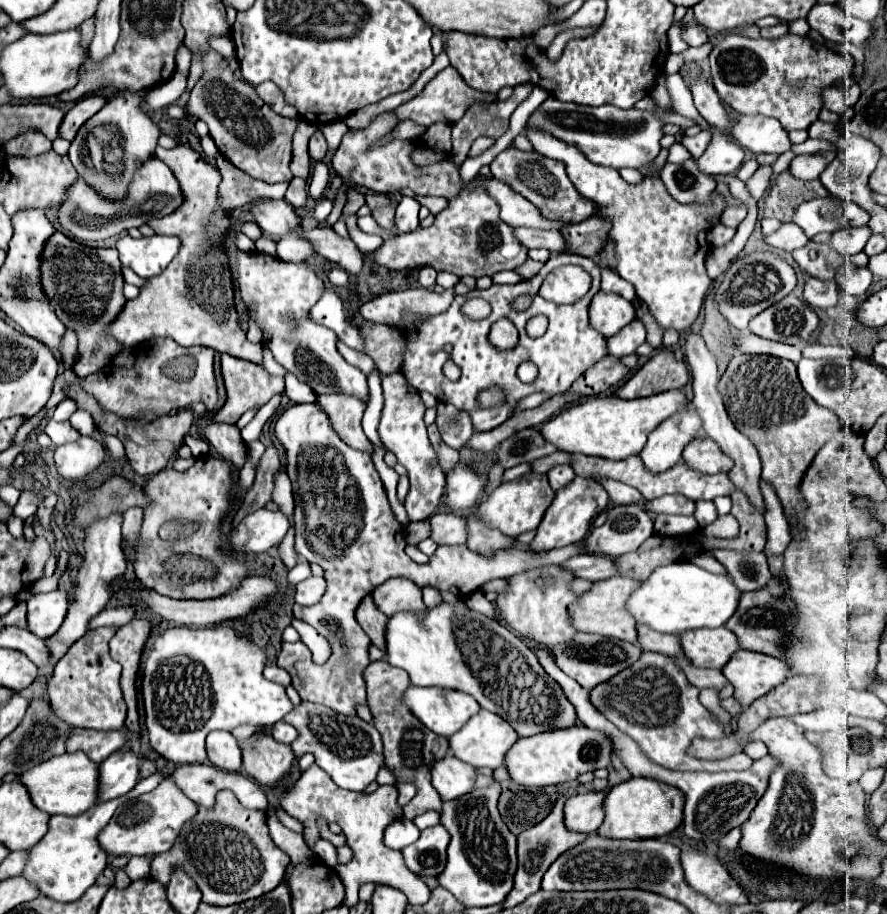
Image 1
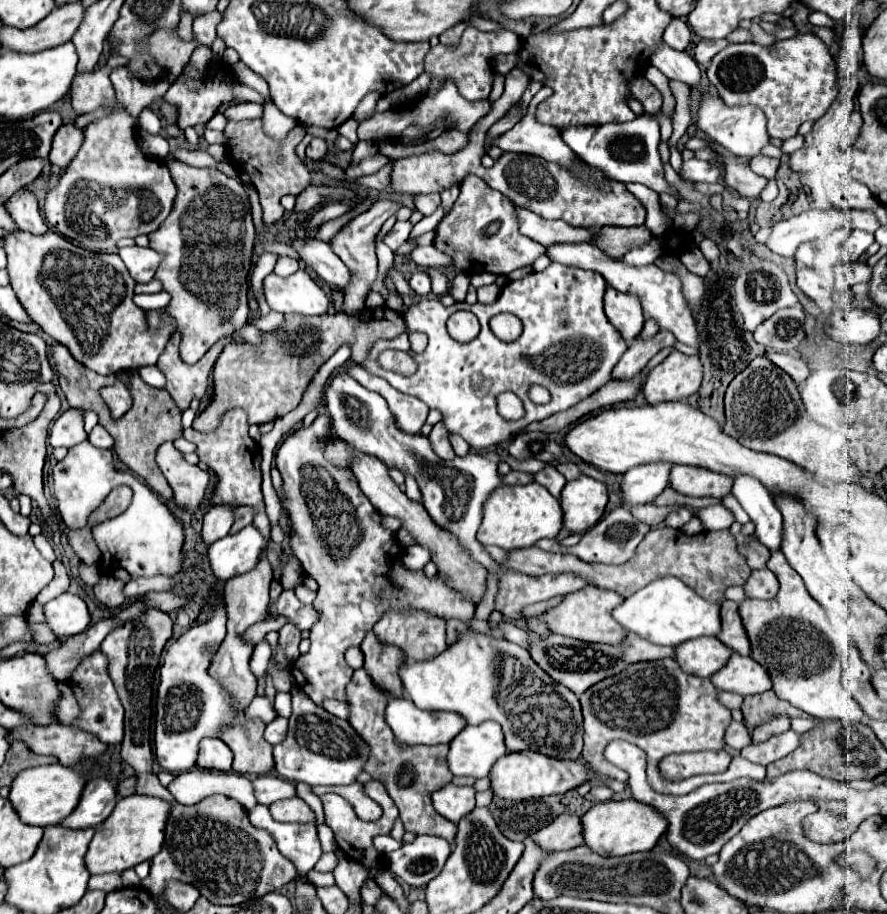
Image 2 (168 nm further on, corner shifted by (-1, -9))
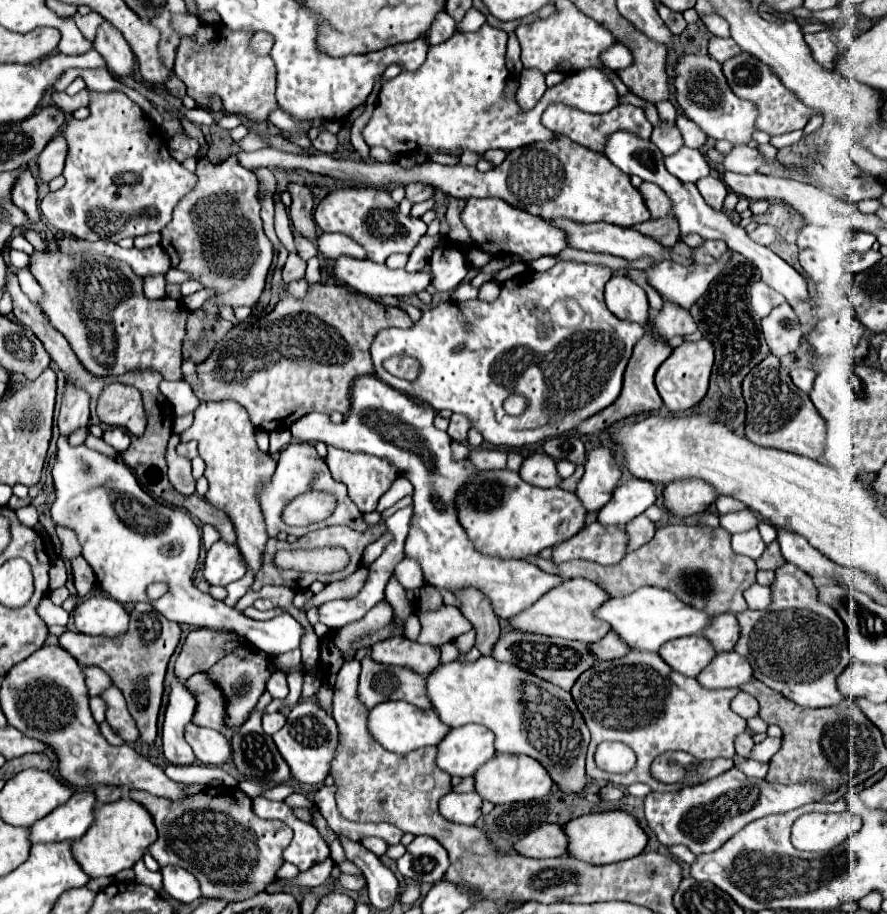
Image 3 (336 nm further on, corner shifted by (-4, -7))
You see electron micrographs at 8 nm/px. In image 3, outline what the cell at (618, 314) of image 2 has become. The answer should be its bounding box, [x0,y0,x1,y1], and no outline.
[605,274,649,324]

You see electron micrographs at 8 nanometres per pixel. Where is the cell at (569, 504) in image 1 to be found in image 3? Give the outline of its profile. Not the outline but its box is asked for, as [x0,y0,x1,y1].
[577,448,623,512]

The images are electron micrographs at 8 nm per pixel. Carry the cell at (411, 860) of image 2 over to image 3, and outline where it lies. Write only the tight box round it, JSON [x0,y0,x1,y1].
[397,836,449,884]

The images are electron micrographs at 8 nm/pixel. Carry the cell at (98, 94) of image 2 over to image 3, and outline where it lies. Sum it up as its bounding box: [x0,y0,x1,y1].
[41,92,197,242]

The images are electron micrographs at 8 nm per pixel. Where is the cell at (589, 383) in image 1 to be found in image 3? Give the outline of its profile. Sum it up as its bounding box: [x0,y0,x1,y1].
[653,302,697,340]

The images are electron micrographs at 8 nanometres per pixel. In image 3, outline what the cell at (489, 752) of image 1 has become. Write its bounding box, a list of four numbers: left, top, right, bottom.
[437,724,495,778]

